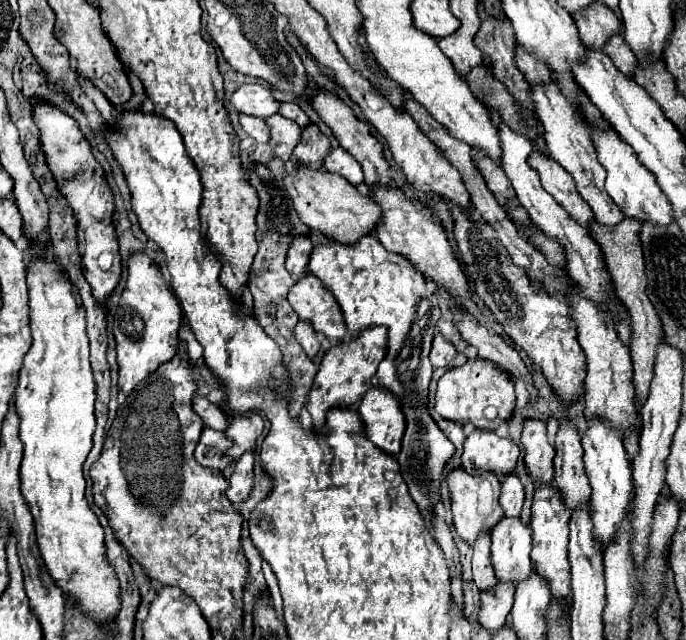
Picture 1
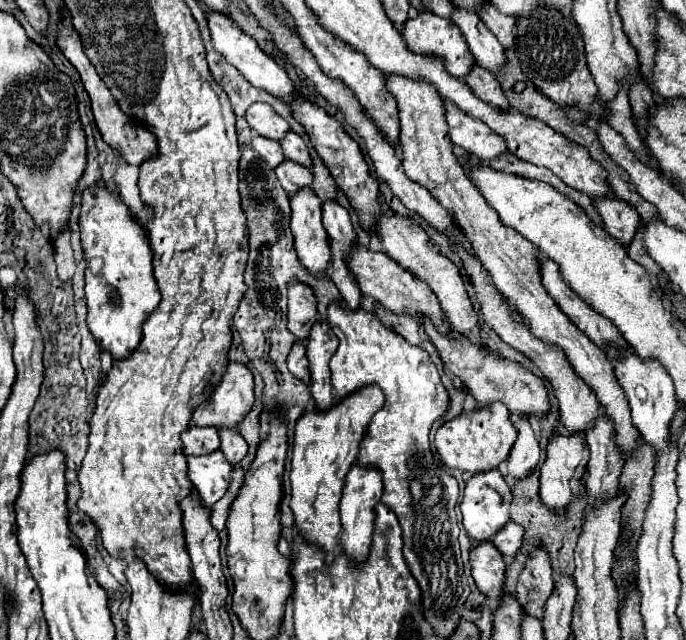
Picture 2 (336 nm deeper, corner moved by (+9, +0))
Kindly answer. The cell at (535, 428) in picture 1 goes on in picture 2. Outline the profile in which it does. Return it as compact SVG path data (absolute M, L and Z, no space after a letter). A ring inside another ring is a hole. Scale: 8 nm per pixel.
M532 550L526 568L520 574L516 598L528 616L542 620L544 614L542 610L552 590L554 590L554 572L550 566L550 558L546 558L542 550Z

